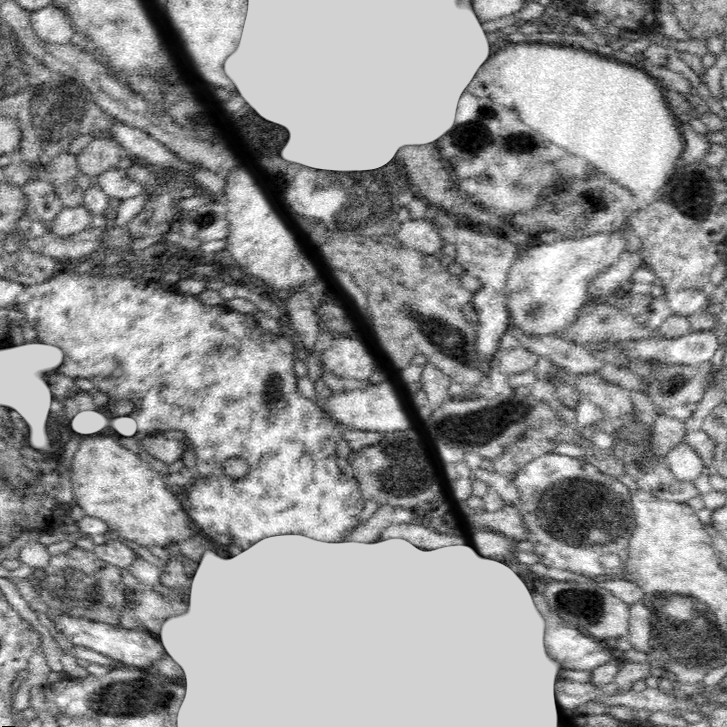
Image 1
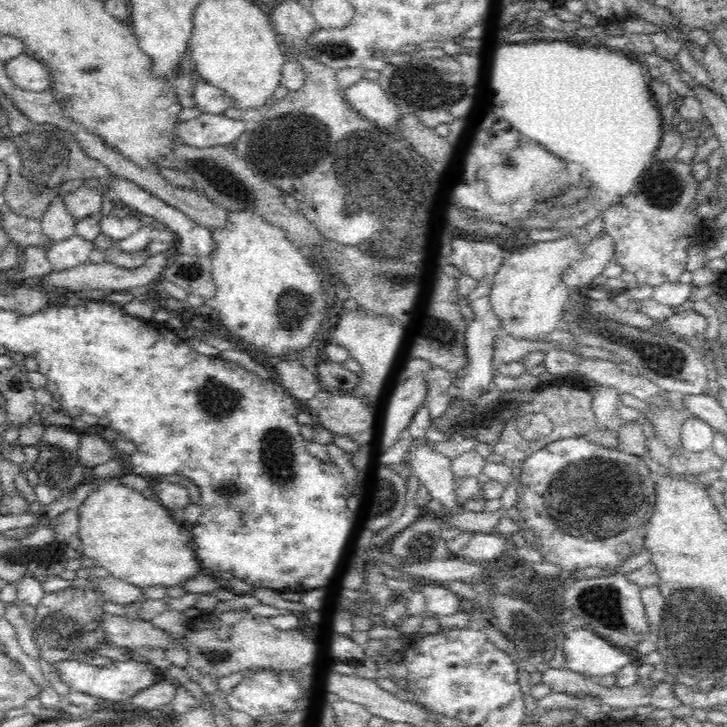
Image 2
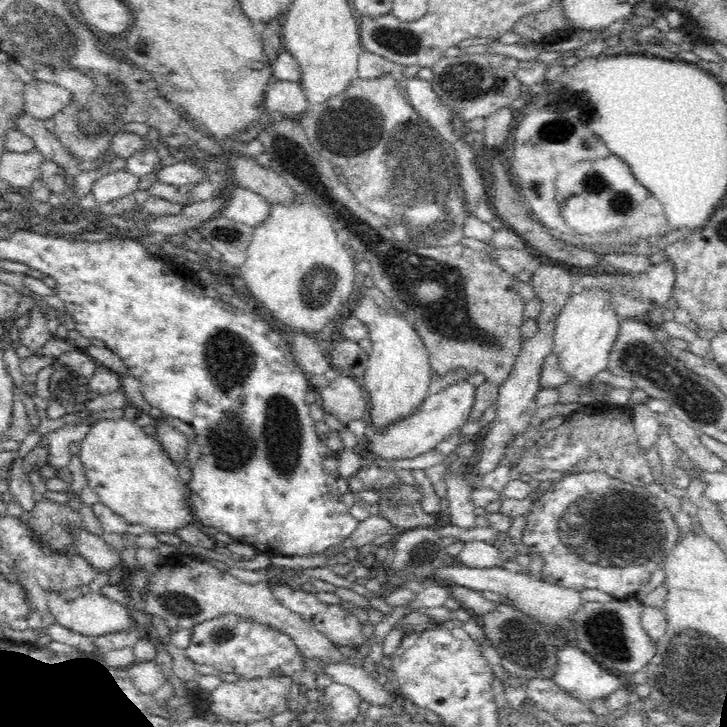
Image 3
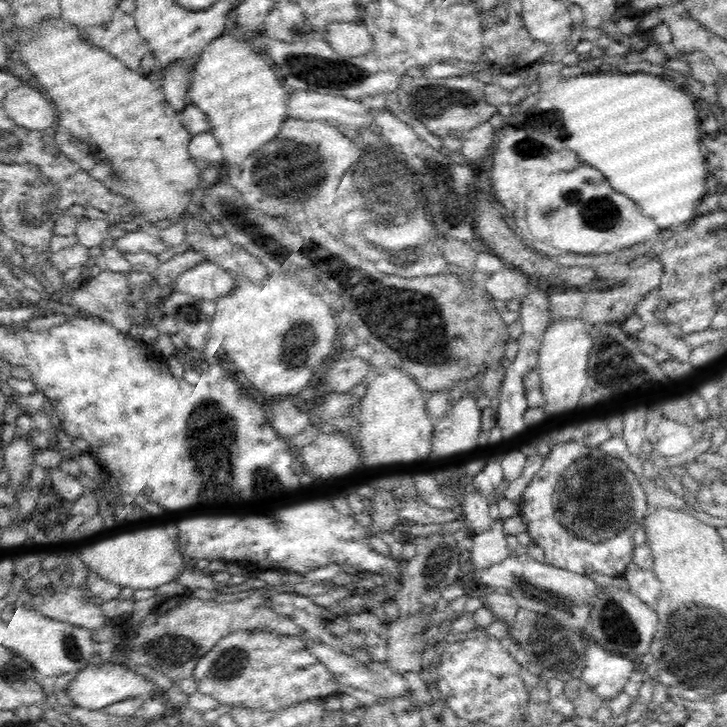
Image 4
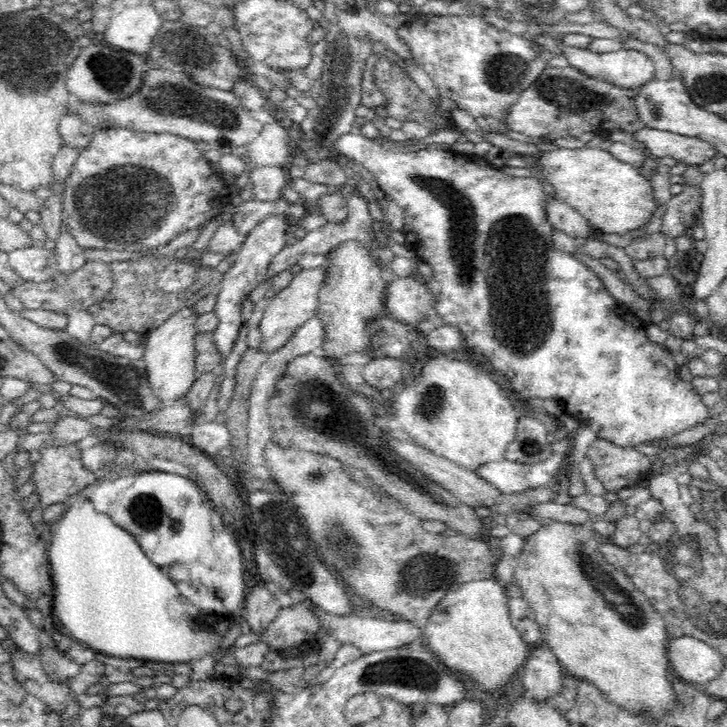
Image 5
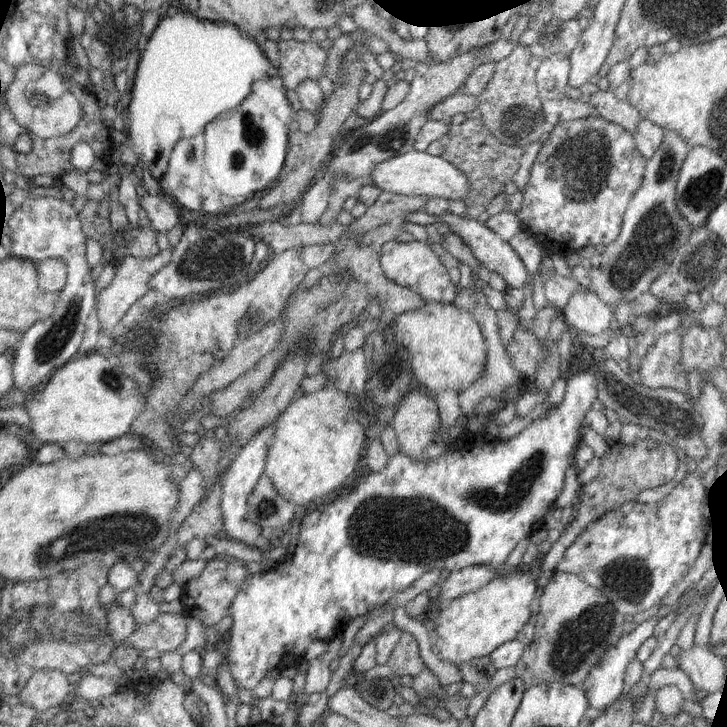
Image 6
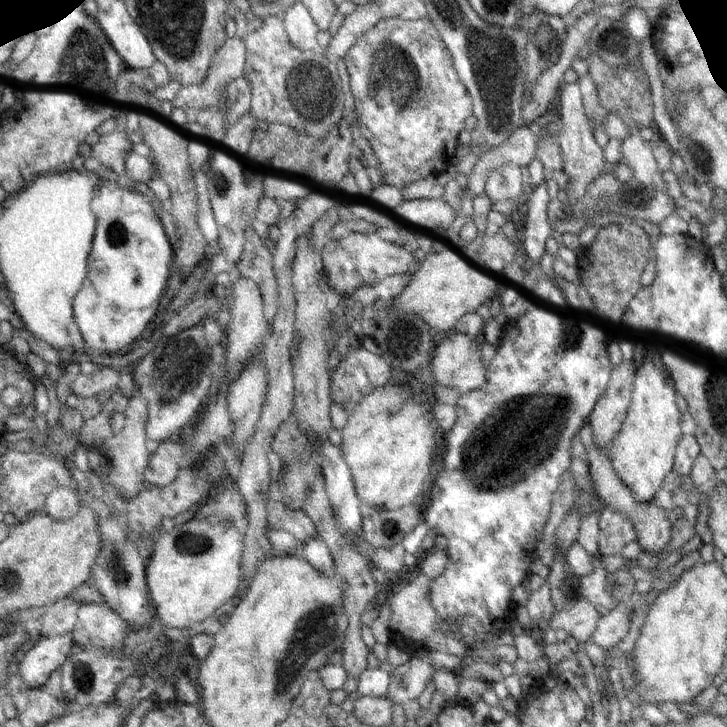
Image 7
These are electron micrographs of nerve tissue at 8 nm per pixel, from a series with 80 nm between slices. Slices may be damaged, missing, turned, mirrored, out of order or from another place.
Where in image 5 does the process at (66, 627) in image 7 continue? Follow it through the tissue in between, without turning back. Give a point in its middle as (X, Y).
(430, 723)

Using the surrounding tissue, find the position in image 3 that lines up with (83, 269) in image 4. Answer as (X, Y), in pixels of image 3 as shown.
(130, 196)

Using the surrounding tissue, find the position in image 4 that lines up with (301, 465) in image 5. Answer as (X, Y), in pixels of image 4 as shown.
(422, 267)

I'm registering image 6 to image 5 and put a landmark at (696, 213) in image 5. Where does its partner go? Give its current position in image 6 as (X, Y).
(421, 708)

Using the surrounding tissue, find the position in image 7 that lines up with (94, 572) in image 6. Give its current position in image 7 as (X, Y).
(316, 689)

